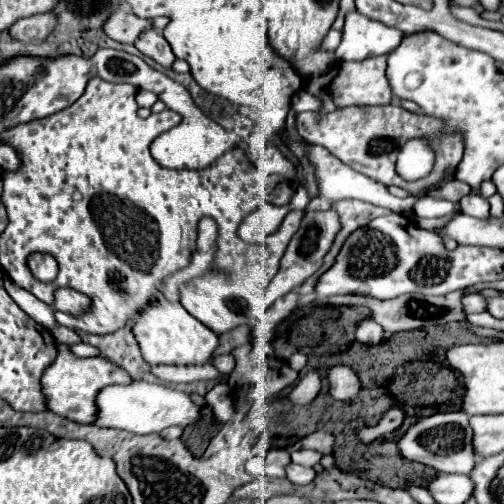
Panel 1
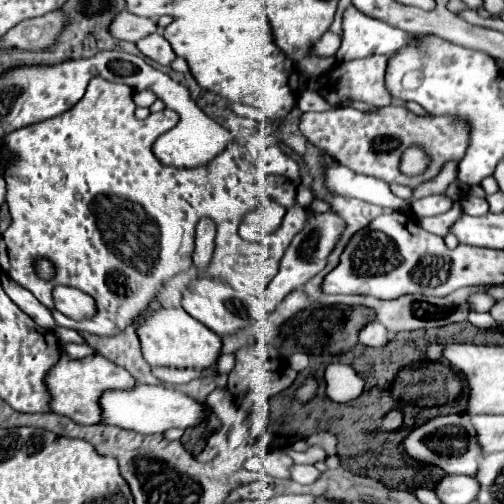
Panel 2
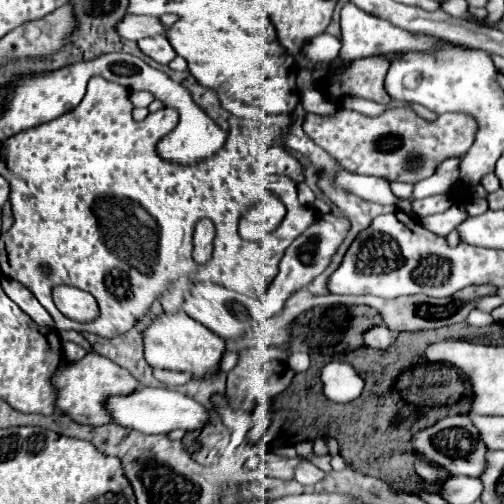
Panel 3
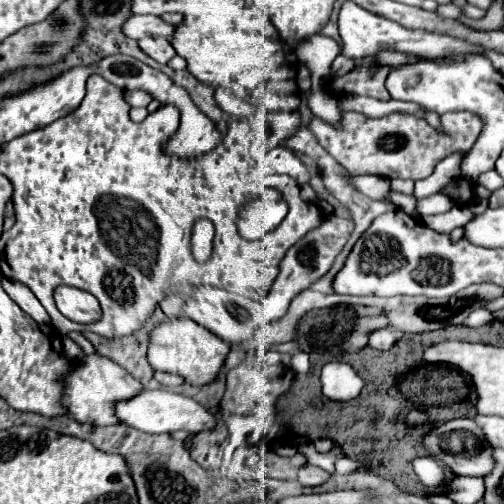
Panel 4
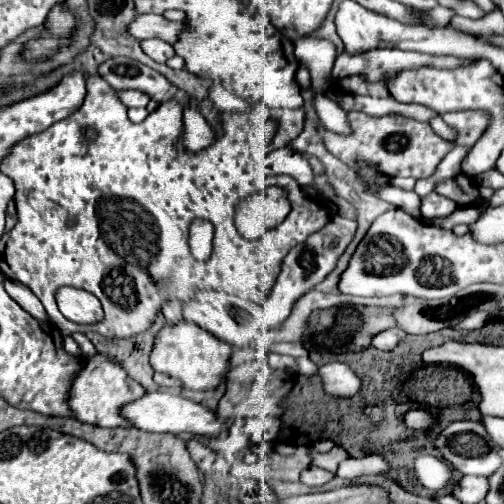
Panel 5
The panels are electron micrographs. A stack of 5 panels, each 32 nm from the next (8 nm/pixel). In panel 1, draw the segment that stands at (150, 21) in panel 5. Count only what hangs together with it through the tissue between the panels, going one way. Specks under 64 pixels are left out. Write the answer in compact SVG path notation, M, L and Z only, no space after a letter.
M118 8L104 22L104 34L122 44L132 44L144 28L150 28L150 20L138 18L126 8Z

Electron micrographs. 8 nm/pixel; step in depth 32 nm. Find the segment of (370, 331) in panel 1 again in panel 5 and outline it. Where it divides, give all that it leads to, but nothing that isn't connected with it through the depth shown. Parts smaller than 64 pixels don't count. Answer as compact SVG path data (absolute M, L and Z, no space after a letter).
M384 330L372 336L372 346L378 350L392 350L400 342L398 334L394 330Z

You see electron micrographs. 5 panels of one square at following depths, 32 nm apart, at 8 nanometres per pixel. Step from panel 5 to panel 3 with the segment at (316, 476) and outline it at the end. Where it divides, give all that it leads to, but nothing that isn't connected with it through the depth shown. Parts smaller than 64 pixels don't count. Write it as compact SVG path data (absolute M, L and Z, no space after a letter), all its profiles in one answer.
M306 462L306 464L300 464L300 466L296 468L294 478L296 478L300 484L310 486L310 484L316 484L318 480L322 480L322 478L324 478L324 472L318 470L316 466L312 466L312 464Z

